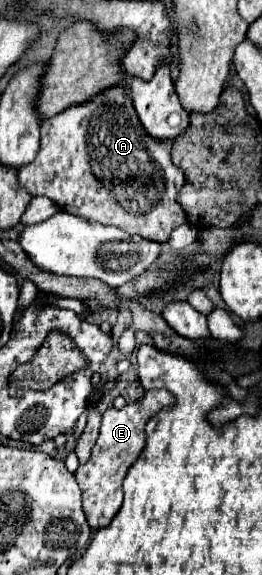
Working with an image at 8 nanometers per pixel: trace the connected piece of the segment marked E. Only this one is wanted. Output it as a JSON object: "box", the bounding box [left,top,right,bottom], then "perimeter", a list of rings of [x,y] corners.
{"box":[75,391,171,529],"perimeter":[[[163,391],[147,393],[147,397],[143,397],[143,401],[127,403],[123,409],[111,407],[103,413],[101,433],[93,447],[91,459],[87,463],[79,465],[79,469],[75,471],[77,485],[83,491],[83,511],[85,511],[85,517],[87,517],[87,523],[91,525],[91,529],[107,527],[113,521],[113,517],[117,515],[117,511],[121,509],[123,477],[125,477],[127,469],[135,463],[135,457],[139,457],[139,453],[143,451],[145,423],[147,423],[147,417],[151,415],[151,409],[155,409],[155,405],[163,405],[163,401],[171,401],[171,397],[167,397],[167,393],[163,393]]]}

